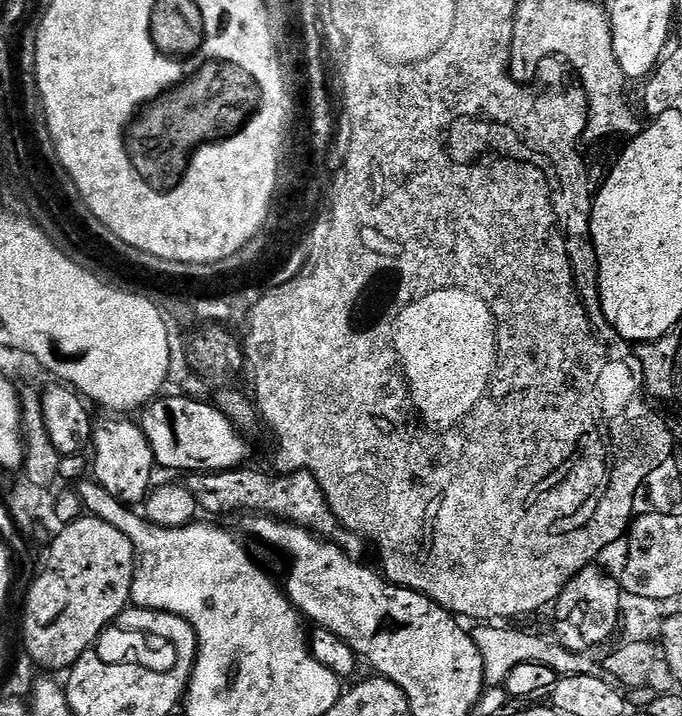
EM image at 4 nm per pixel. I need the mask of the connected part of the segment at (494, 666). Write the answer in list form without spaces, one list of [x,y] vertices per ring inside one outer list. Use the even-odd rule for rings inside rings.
[[[478,624],[471,629],[475,645],[483,660],[484,683],[487,687],[501,687],[514,668],[524,663],[549,664],[551,668],[561,676],[585,676],[586,678],[598,678],[606,682],[606,686],[620,688],[620,682],[606,666],[599,660],[588,660],[584,664],[584,656],[580,652],[571,652],[560,644],[551,644],[540,636],[531,636],[522,630],[514,630],[508,627],[492,624]]]

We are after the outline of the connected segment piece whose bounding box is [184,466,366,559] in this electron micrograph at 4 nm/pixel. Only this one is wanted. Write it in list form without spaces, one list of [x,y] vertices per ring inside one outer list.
[[[241,466],[224,472],[189,473],[184,485],[192,494],[199,509],[210,514],[230,513],[242,510],[248,514],[273,516],[296,524],[300,528],[315,532],[343,550],[352,559],[363,557],[366,542],[354,532],[345,528],[335,515],[322,492],[318,491],[318,482],[309,471],[300,469],[296,472],[275,474],[272,477],[258,470]]]

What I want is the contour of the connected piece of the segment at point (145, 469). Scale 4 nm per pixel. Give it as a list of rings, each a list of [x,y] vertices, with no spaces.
[[[107,415],[106,418],[97,419],[93,429],[93,447],[96,448],[92,455],[92,476],[107,490],[111,497],[118,498],[129,506],[141,505],[147,498],[152,488],[152,474],[156,471],[156,463],[153,458],[153,450],[146,438],[143,429],[128,420],[128,418],[115,415]]]

